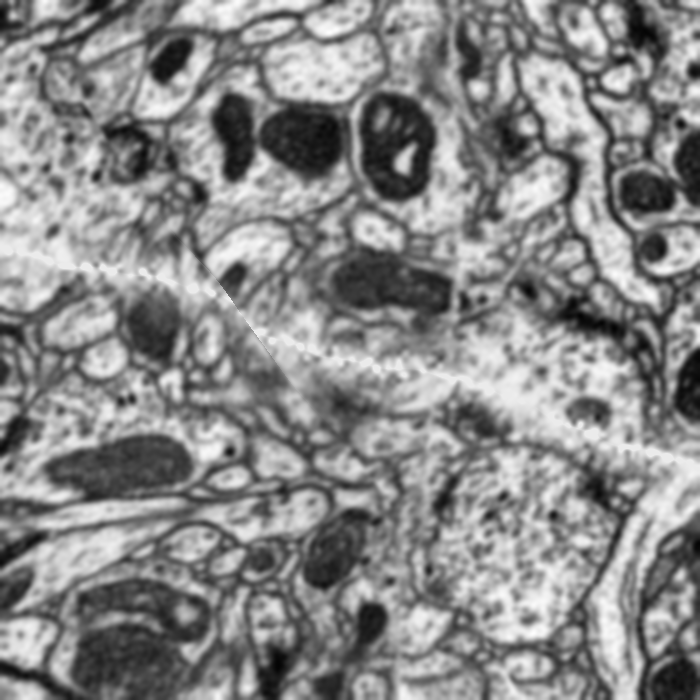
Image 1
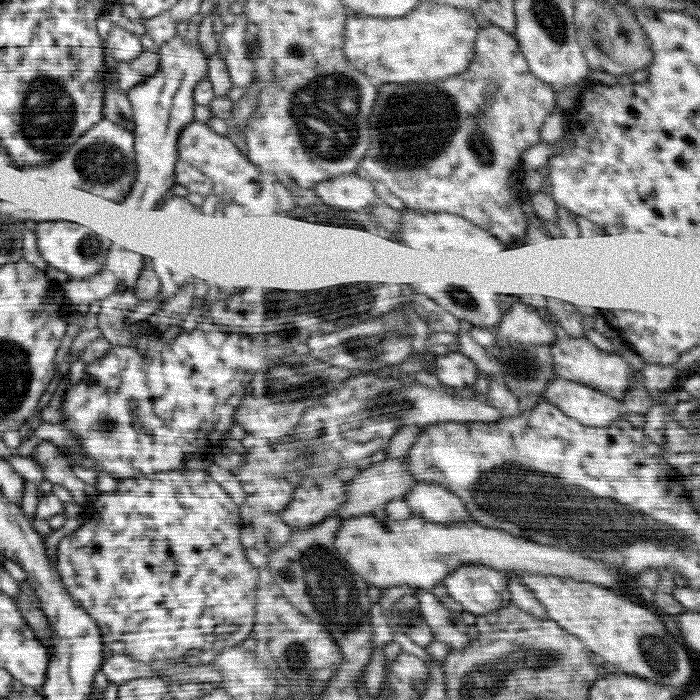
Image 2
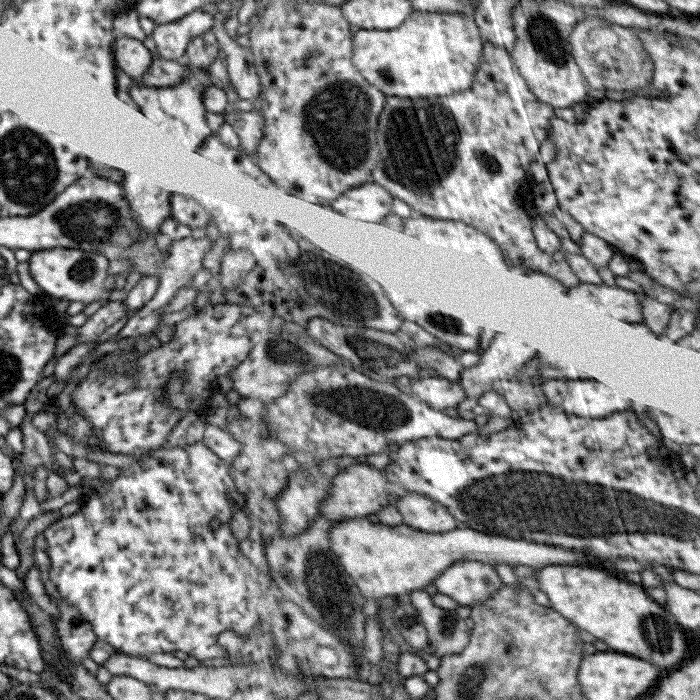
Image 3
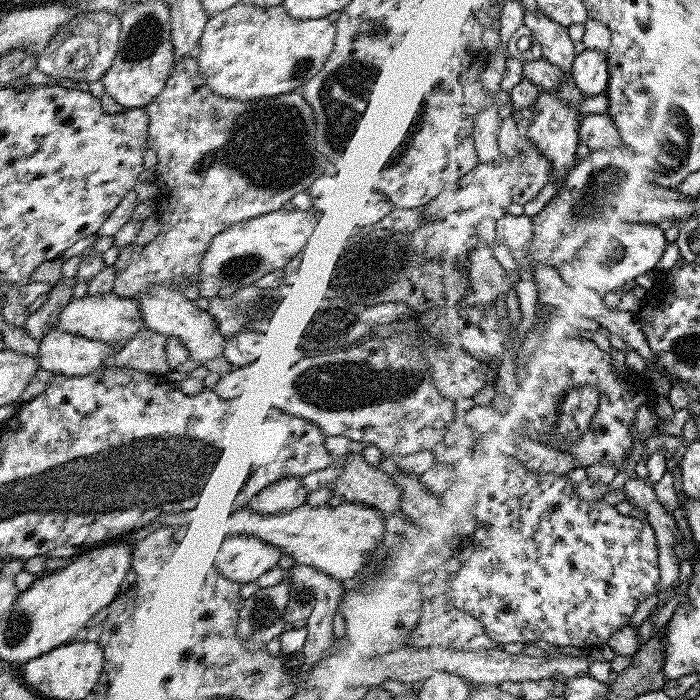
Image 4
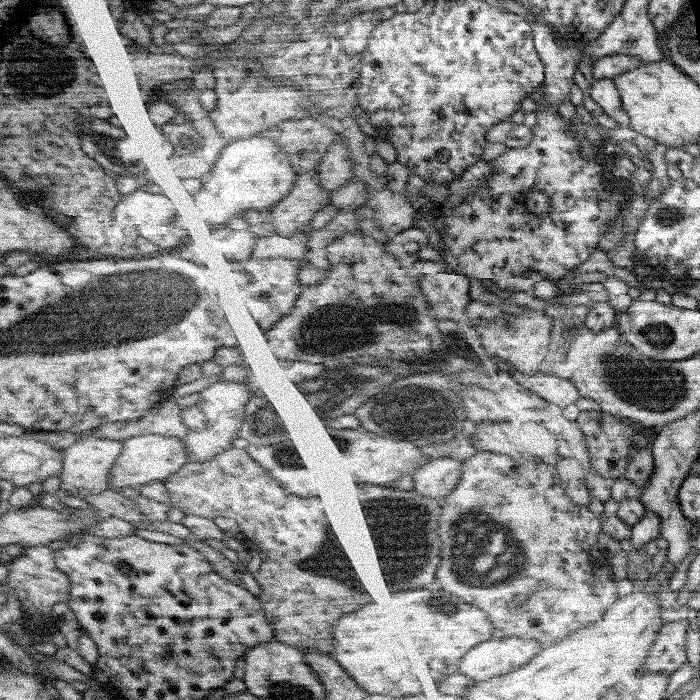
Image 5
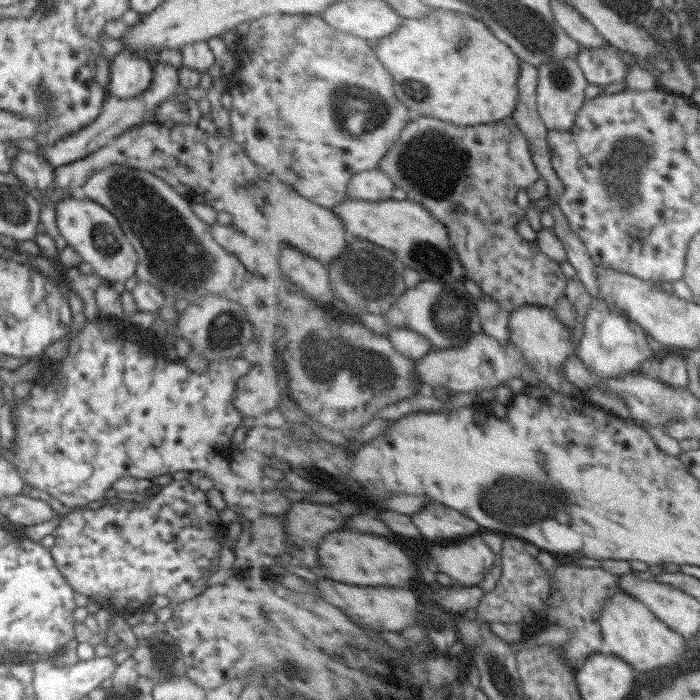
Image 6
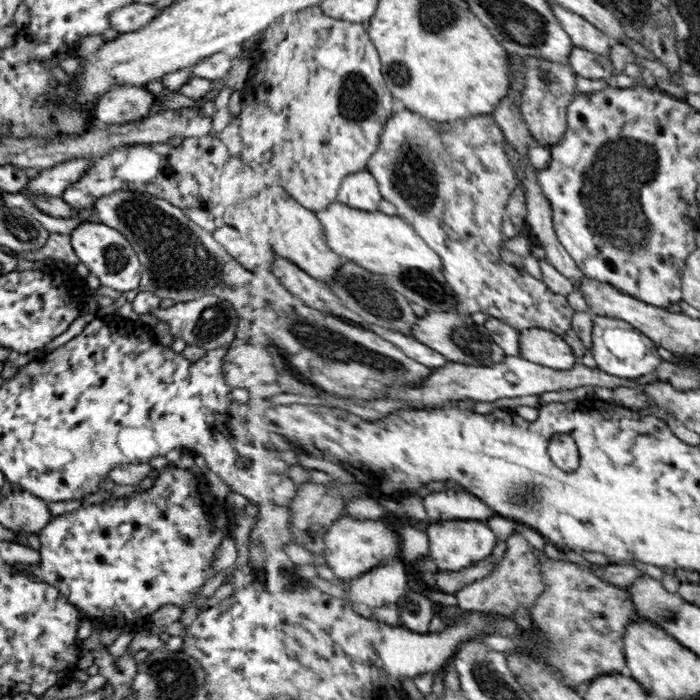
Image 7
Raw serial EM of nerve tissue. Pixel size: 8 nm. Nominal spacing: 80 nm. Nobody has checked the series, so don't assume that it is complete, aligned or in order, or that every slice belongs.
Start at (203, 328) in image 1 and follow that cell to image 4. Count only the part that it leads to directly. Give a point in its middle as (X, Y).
(239, 350)

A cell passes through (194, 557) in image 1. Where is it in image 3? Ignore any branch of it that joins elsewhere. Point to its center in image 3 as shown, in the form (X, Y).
(471, 583)

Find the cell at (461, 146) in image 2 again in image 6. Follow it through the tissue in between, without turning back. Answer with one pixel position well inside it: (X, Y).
(472, 174)

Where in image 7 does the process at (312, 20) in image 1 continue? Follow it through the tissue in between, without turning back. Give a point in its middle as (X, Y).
(354, 2)

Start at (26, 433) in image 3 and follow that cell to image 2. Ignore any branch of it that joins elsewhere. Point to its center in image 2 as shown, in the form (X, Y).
(54, 467)

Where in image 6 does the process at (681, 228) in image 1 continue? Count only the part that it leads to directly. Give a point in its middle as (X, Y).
(97, 236)

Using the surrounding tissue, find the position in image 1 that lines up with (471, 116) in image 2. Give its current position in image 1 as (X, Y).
(249, 139)

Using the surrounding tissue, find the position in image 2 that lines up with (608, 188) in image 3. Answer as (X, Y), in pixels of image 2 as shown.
(606, 175)

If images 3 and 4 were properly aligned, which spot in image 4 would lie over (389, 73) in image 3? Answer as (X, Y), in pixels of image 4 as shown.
(300, 65)

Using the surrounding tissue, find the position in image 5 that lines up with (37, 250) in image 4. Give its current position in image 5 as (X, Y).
(118, 551)

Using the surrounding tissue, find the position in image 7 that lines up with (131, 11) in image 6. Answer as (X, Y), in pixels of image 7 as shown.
(116, 32)

